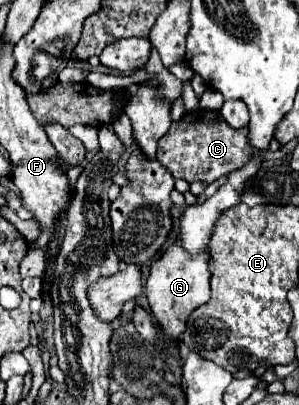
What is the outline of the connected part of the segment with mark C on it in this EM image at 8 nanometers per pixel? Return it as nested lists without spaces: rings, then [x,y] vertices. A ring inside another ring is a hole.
[[[214,111],[214,123],[178,123],[172,125],[170,131],[160,139],[156,159],[176,177],[192,181],[204,181],[212,183],[220,175],[226,175],[230,171],[236,171],[238,167],[244,167],[254,155],[254,149],[248,139],[248,127],[232,129],[218,111]]]

